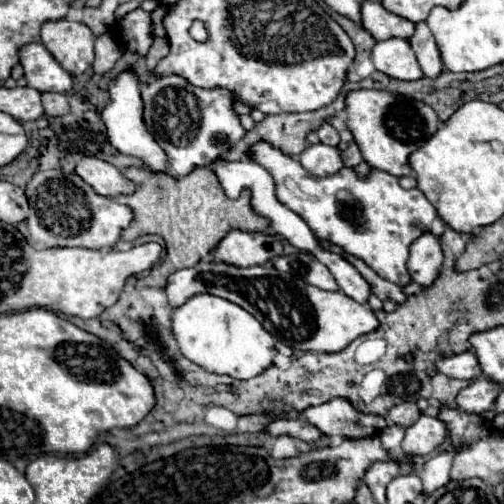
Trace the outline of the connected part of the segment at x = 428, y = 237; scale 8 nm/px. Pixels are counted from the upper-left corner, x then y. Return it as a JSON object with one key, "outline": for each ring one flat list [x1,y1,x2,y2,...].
{"outline":[[423,233,411,243,407,269,411,279,421,287,431,285,443,263,443,251,439,237,433,233]]}

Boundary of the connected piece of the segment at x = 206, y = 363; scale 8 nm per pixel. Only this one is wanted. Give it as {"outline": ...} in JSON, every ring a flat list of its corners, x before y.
{"outline":[[209,293,195,295,173,311,173,335,181,347,181,353,189,361,209,373,229,375,241,381,251,379,271,367,277,353,273,335,267,333,251,313]]}

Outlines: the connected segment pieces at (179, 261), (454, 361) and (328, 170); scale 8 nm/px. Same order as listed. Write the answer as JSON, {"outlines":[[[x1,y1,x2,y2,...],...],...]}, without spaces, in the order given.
{"outlines":[[[127,167,123,171,123,175,129,177,137,185,137,191,133,195,119,195,117,197,117,203,125,203,127,207,131,207,131,211,135,215,131,225,127,229,123,229,121,239,123,241,133,241,133,239,137,239,139,235,145,235,145,233,157,233,165,239,167,259,169,259,169,265,155,265,149,271,149,275,143,277,143,281,139,281,139,287,165,287,165,281,173,271,197,265,199,259,209,255,215,249,215,245,231,229,241,229,241,231,267,231,269,229,269,219,257,215,251,209,249,191,243,191,239,195,239,199,229,199,223,193,221,183,219,183,219,179,217,179,217,175,211,167,195,167,189,175,183,175,183,177,173,177,173,175,167,175,167,173,155,173,147,167]],[[465,351,465,353,453,355,453,357,445,357,445,359,437,361,437,369,443,375,451,377,451,379,467,379,467,381,473,381,473,379,477,379,477,377,483,375,477,357,471,351]],[[323,143,309,145,301,153,299,161,311,175,317,175,317,177,333,175,343,167,341,153,335,147,329,147,329,145,323,145]]]}

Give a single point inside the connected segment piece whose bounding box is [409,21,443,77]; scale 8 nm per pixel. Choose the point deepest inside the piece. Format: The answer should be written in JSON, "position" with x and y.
{"position":[423,44]}

